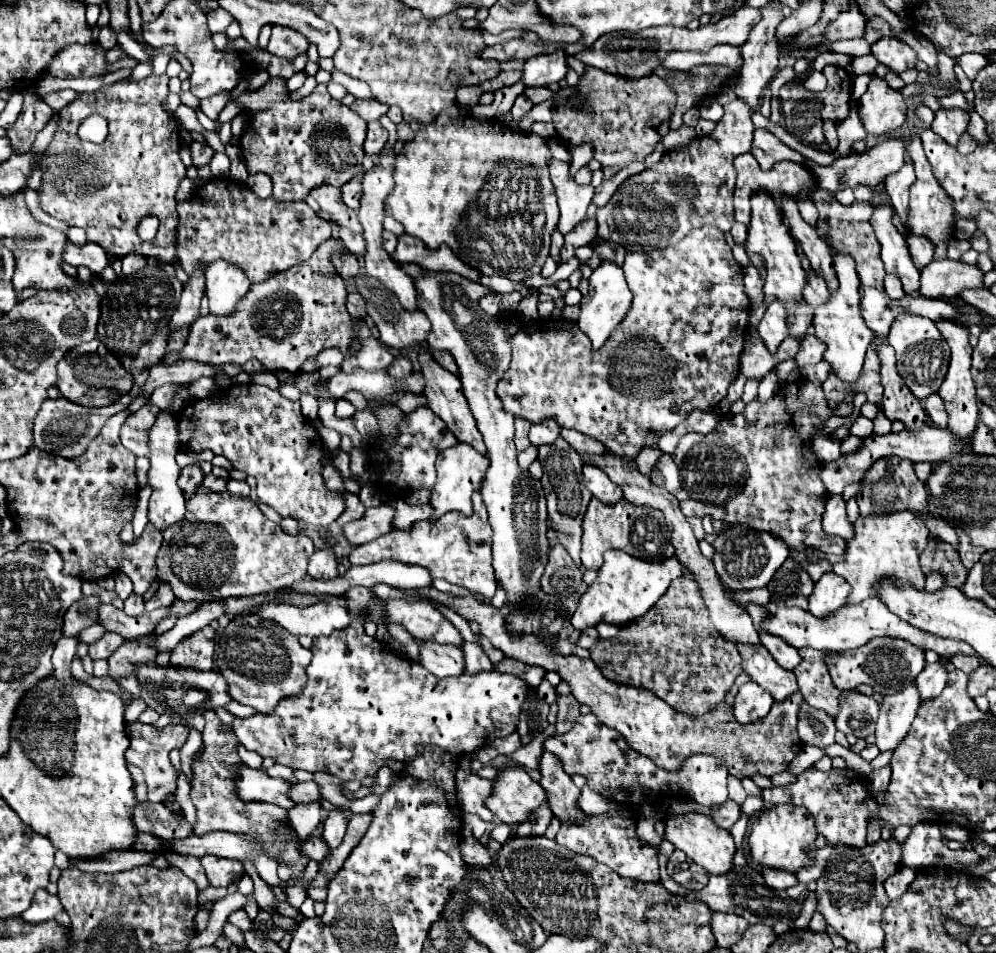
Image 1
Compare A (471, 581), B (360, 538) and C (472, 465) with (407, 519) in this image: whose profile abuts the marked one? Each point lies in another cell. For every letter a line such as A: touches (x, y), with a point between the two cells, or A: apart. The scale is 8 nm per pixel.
A: touches (411, 527)
B: touches (393, 515)
C: touches (431, 510)

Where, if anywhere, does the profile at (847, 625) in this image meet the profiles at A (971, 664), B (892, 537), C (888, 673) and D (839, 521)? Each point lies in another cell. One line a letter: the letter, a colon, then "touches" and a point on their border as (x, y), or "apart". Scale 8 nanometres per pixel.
A: touches (963, 654)
B: touches (863, 599)
C: touches (875, 637)
D: apart

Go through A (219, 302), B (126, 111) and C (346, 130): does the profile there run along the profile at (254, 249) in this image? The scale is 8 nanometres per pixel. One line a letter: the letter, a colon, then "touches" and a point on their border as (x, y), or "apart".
A: touches (234, 263)
B: touches (176, 228)
C: touches (286, 200)

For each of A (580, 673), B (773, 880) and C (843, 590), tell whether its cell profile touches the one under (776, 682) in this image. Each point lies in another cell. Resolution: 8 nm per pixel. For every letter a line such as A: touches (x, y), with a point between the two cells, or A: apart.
A: touches (786, 698)
B: apart
C: apart

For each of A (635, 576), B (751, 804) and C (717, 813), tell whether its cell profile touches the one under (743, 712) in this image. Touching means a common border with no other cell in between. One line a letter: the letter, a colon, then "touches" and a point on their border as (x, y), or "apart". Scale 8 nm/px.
A: apart
B: apart
C: apart

